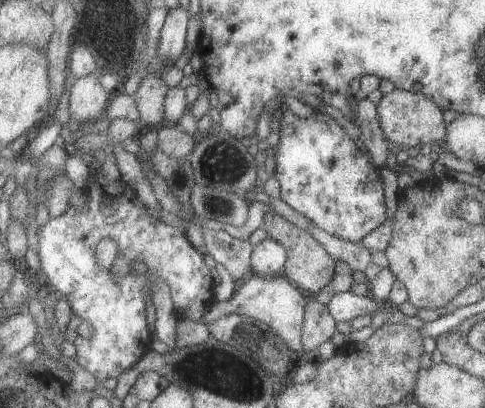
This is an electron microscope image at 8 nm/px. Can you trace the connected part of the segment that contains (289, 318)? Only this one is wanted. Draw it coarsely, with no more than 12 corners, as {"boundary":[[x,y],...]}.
{"boundary":[[286,275],[240,283],[232,314],[267,323],[299,364],[309,300]]}

